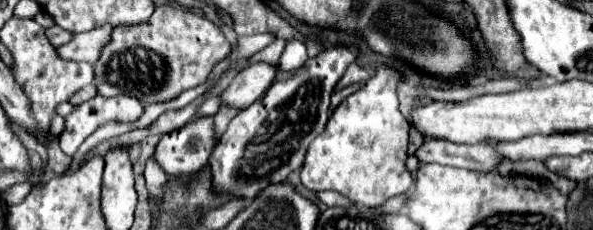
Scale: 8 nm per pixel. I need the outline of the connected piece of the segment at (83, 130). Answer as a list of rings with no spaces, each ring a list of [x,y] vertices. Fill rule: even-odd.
[[[95,95],[93,99],[77,105],[65,117],[65,131],[59,135],[65,155],[73,155],[77,147],[105,121],[135,121],[143,113],[141,103],[129,95],[117,95],[105,99]]]

